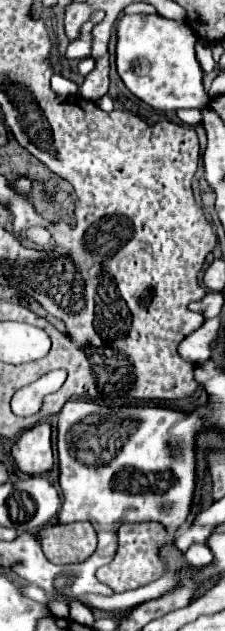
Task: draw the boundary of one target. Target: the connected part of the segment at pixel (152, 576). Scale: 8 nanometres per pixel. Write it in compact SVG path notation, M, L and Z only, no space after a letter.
M143 522L143 524L123 524L119 528L119 548L111 564L103 566L103 570L97 570L97 580L113 588L113 592L125 592L133 590L145 584L151 584L159 580L165 570L163 562L159 562L159 546L165 546L167 542L173 542L171 536L167 536L165 527L155 522Z

